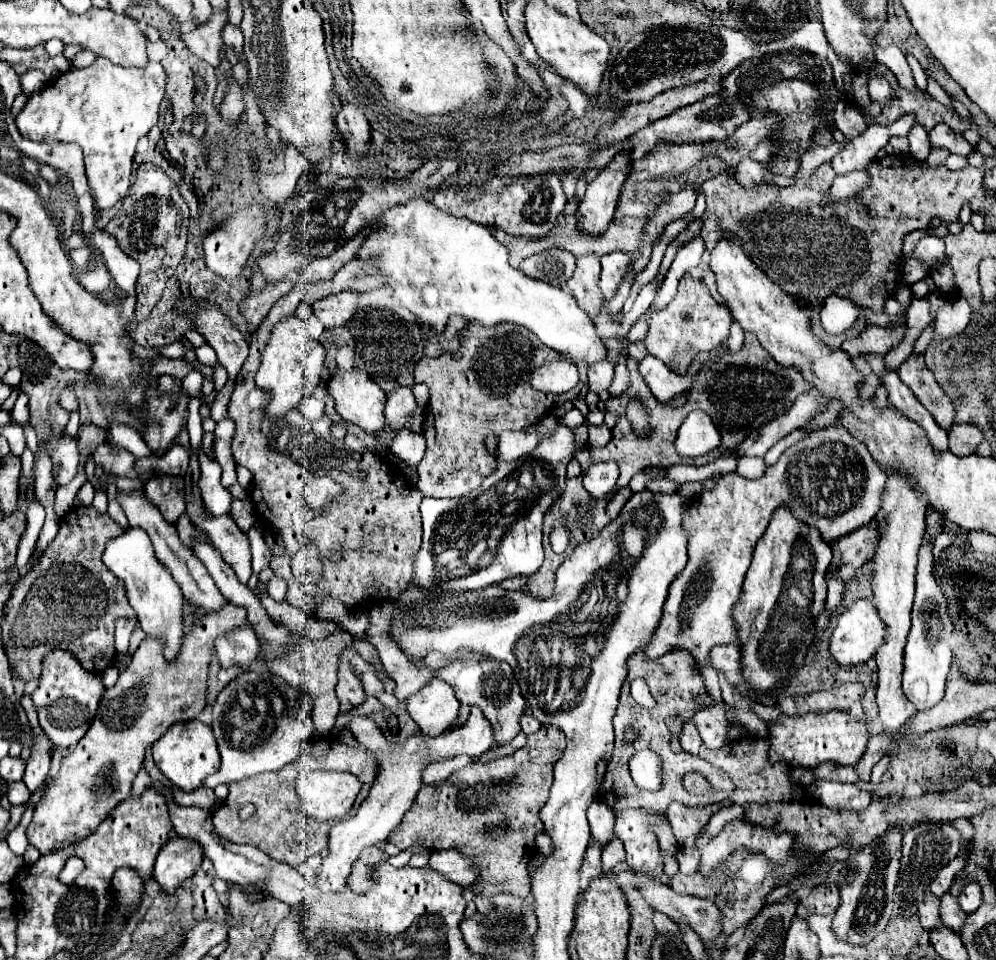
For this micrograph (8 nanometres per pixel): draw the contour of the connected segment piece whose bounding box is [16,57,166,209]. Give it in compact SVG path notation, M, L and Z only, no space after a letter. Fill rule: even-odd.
M98 57L90 67L74 69L56 77L46 87L44 93L34 93L34 97L30 97L26 107L18 113L16 125L22 131L22 135L28 135L34 141L44 139L48 143L52 141L78 143L84 151L88 185L96 197L96 207L110 209L130 189L132 157L136 151L136 143L158 121L158 105L164 95L164 85L166 85L166 73L160 63L150 61L146 69L124 69L120 65L114 65L112 61L102 61L102 57Z

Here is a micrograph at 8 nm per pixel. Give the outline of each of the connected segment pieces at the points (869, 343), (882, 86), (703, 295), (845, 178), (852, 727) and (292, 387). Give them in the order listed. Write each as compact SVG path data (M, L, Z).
M866 325L866 329L848 341L842 343L842 351L846 351L852 359L860 355L886 355L890 349L894 349L900 343L900 333L894 333L894 329L884 329L878 325Z
M870 77L868 91L870 91L872 99L878 101L878 103L884 103L884 101L892 99L892 89L890 89L888 81L884 81L884 77Z
M686 273L680 279L678 293L674 297L674 307L670 311L660 309L650 313L644 345L648 349L648 355L658 357L672 371L670 365L678 353L688 353L688 351L700 353L722 347L730 337L730 327L732 327L732 315L726 309L726 305L718 305L714 301L702 279L694 279L690 273Z
M852 171L850 175L838 175L828 191L828 197L824 197L822 205L830 205L840 199L856 197L864 187L868 185L868 173L866 171Z
M828 711L828 713L806 713L806 715L782 715L772 723L770 741L770 759L784 761L792 767L816 769L826 761L840 761L840 765L854 765L868 741L866 725L854 721L844 711Z
M298 315L282 317L260 355L260 369L256 373L256 385L272 395L266 411L272 415L284 415L288 409L296 409L300 399L312 395L314 387L320 383L324 365L324 347L314 341L308 331L306 323Z

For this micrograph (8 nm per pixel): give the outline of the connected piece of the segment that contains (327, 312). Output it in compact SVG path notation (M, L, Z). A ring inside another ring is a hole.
M340 291L336 295L328 295L314 303L314 315L322 321L326 329L344 327L356 309L358 293L354 291Z

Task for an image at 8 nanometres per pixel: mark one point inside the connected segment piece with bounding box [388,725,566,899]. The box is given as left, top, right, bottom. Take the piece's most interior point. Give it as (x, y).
(461, 812)

